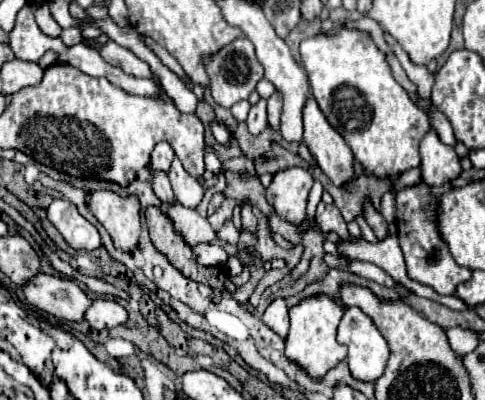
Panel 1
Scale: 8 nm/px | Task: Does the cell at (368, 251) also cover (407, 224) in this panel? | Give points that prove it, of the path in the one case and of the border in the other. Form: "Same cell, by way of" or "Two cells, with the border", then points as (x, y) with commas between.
Two cells, with the border (395, 223), (397, 224), (397, 237), (399, 238), (400, 248), (404, 253), (404, 260), (406, 263), (408, 276), (413, 281), (421, 282)

